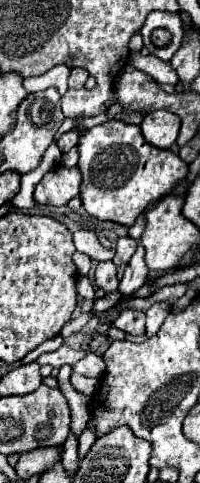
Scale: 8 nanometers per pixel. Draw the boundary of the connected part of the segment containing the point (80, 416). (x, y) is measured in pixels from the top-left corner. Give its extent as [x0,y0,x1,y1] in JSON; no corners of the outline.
[57,366,91,437]

